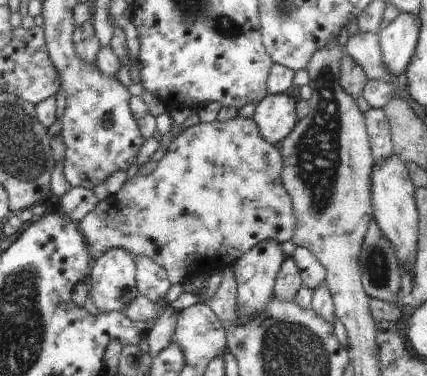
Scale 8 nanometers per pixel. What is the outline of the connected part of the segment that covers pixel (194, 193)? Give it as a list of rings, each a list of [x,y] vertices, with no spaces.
[[[238,114],[234,119],[226,122],[201,122],[197,126],[187,130],[177,131],[177,135],[170,144],[170,149],[165,157],[159,161],[158,168],[149,175],[136,174],[130,179],[117,195],[110,199],[100,201],[98,208],[90,213],[80,224],[84,236],[90,245],[91,251],[97,257],[106,254],[114,249],[126,249],[135,257],[151,258],[157,265],[163,266],[170,275],[173,285],[184,285],[191,278],[199,274],[208,275],[234,267],[240,259],[252,252],[257,246],[266,241],[275,240],[279,243],[295,239],[299,227],[299,219],[295,213],[294,201],[284,184],[283,172],[286,169],[286,161],[280,146],[273,145],[263,137],[259,126],[254,118],[244,118]]]

